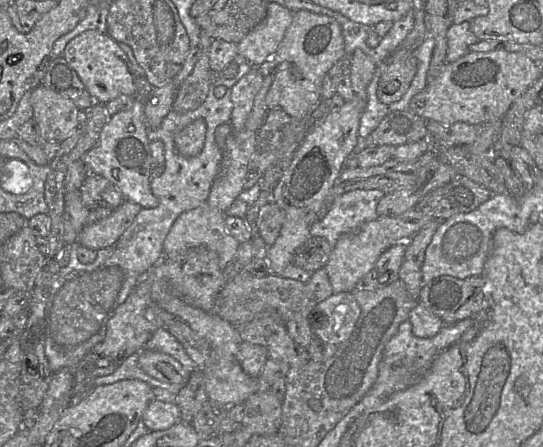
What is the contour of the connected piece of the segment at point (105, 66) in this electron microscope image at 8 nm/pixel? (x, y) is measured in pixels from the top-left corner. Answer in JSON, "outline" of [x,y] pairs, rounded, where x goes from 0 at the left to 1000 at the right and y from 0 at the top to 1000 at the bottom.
{"outline":[[[160,67],[129,89],[116,116],[125,143],[140,159],[168,208],[175,230],[195,233],[221,213],[250,215],[254,174],[267,172],[254,143],[243,143],[217,94],[197,72]]]}

